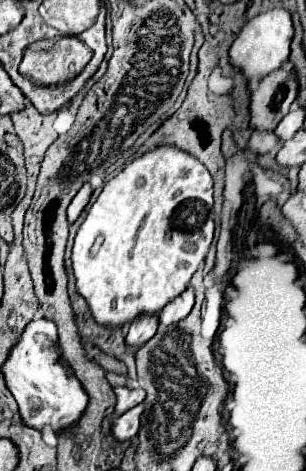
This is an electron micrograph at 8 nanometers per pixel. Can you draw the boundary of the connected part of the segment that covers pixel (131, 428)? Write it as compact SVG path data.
M137 405L133 409L129 409L125 415L113 419L113 435L119 439L119 441L127 441L127 439L133 439L139 429L141 429L141 415L145 411L145 405Z

